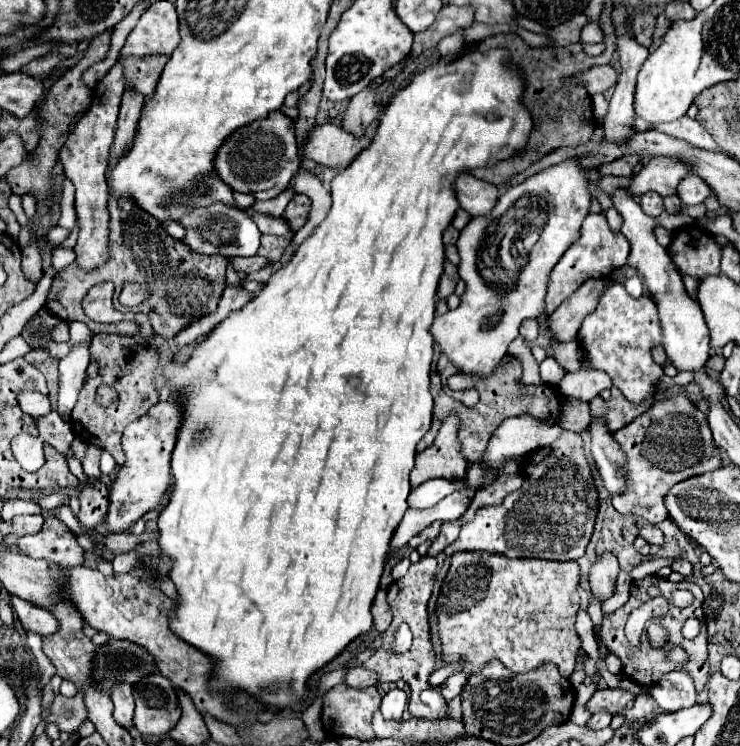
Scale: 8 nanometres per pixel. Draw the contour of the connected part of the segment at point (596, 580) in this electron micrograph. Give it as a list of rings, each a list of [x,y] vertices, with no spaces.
[[[612,552],[600,554],[596,558],[596,562],[592,564],[590,572],[588,572],[592,594],[600,596],[602,600],[606,600],[608,596],[612,596],[618,570],[620,570],[620,566],[618,566],[618,560],[616,560],[616,556]]]

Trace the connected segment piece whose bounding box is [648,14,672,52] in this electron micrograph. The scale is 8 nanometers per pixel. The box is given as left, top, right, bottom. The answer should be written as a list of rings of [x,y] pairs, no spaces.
[[[660,14],[658,18],[656,18],[656,30],[654,30],[654,38],[652,38],[652,44],[650,44],[650,52],[654,52],[658,46],[660,46],[660,42],[662,42],[662,36],[666,34],[666,30],[668,30],[668,26],[670,26],[672,22],[664,16],[664,14]]]

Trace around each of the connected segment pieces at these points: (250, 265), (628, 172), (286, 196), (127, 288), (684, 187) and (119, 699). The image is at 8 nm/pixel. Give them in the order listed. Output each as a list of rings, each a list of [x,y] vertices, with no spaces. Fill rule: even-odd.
[[[256,254],[256,256],[250,256],[250,258],[232,258],[230,264],[232,264],[232,268],[234,268],[236,272],[242,270],[242,272],[250,274],[250,272],[256,272],[256,270],[264,268],[264,266],[268,264],[268,260]]]
[[[630,154],[630,156],[624,156],[624,158],[620,158],[620,160],[602,164],[602,166],[600,166],[600,172],[602,172],[602,176],[606,176],[606,174],[614,174],[614,176],[630,178],[630,176],[632,176],[632,170],[634,170],[634,166],[636,166],[638,162],[640,162],[638,154]]]
[[[288,186],[282,194],[278,194],[278,196],[272,198],[272,200],[264,200],[264,202],[256,200],[250,210],[254,210],[256,214],[268,214],[268,216],[274,216],[274,218],[276,218],[276,216],[280,216],[280,214],[284,212],[284,208],[286,208],[286,204],[292,200],[292,196],[294,196],[294,190]]]
[[[124,284],[122,288],[122,294],[120,294],[120,304],[128,306],[128,308],[134,308],[138,306],[140,302],[144,302],[148,296],[148,286],[138,286],[138,284]]]
[[[688,176],[678,184],[678,196],[686,206],[698,206],[712,194],[710,186],[700,176]]]
[[[118,686],[118,690],[114,690],[112,694],[112,702],[114,702],[114,720],[120,726],[132,726],[134,724],[134,696],[132,696],[132,688],[130,686]]]

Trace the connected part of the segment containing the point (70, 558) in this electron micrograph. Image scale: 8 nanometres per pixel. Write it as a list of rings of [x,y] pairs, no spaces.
[[[46,518],[44,528],[38,534],[20,538],[18,548],[22,554],[56,562],[64,568],[82,564],[84,554],[84,550],[76,542],[74,532],[70,532],[70,528],[56,518]]]

